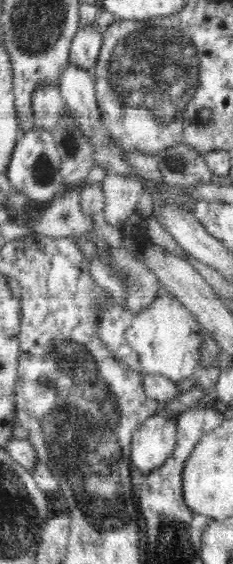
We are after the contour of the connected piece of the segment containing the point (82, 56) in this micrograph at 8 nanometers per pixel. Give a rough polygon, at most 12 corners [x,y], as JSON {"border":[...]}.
{"border":[[97,22],[79,27],[70,61],[93,69],[103,33]]}

